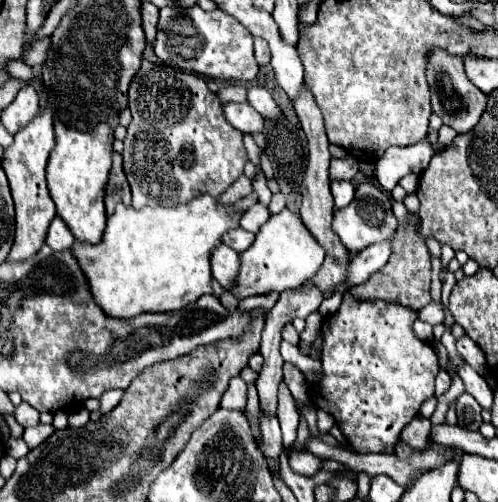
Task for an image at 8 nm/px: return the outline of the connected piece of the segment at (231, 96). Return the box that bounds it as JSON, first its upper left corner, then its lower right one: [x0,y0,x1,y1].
[217,84,247,102]

